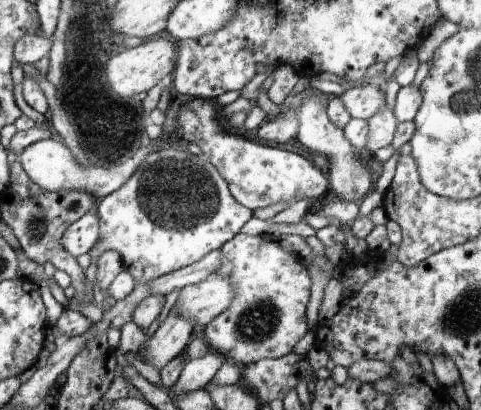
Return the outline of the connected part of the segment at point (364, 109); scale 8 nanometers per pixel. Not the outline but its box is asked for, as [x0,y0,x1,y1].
[341,83,385,118]

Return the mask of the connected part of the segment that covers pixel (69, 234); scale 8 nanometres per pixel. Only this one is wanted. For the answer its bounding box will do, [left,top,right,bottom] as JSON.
[61,211,99,258]

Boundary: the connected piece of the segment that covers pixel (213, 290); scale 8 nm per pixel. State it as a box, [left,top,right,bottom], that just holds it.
[171,276,233,326]

